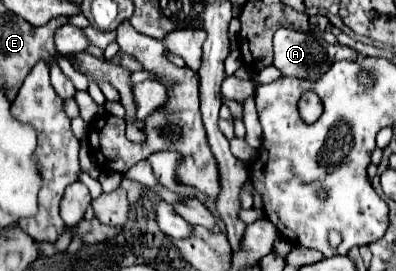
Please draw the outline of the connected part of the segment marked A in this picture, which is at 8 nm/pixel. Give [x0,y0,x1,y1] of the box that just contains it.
[273,28,357,80]

